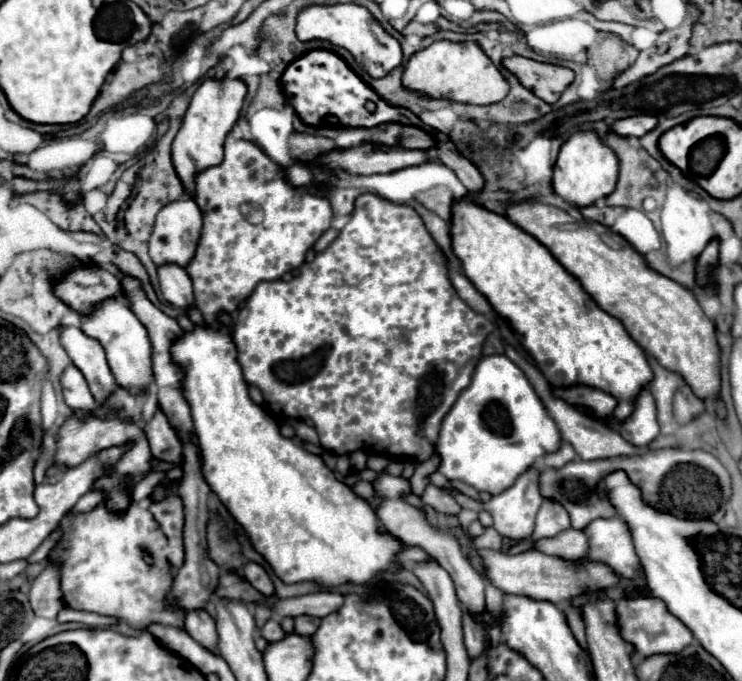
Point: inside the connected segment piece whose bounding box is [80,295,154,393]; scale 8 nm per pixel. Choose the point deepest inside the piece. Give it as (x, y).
(111, 321)

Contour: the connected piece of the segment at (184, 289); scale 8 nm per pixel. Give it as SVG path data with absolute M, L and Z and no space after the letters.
M176 263L158 265L158 281L160 281L162 295L168 303L178 305L182 309L186 309L188 305L194 305L190 277L186 275L184 267L180 267Z

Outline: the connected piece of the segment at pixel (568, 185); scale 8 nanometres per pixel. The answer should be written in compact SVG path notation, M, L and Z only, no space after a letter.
M576 131L560 147L558 161L554 165L554 177L552 177L554 191L576 207L592 205L614 191L618 181L618 163L620 161L616 153L598 137L596 131Z

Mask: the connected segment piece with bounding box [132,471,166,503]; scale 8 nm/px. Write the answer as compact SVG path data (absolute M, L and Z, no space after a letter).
M150 471L136 487L134 487L134 493L132 493L132 501L138 503L146 497L150 497L150 493L154 491L154 487L160 483L166 477L166 471Z

